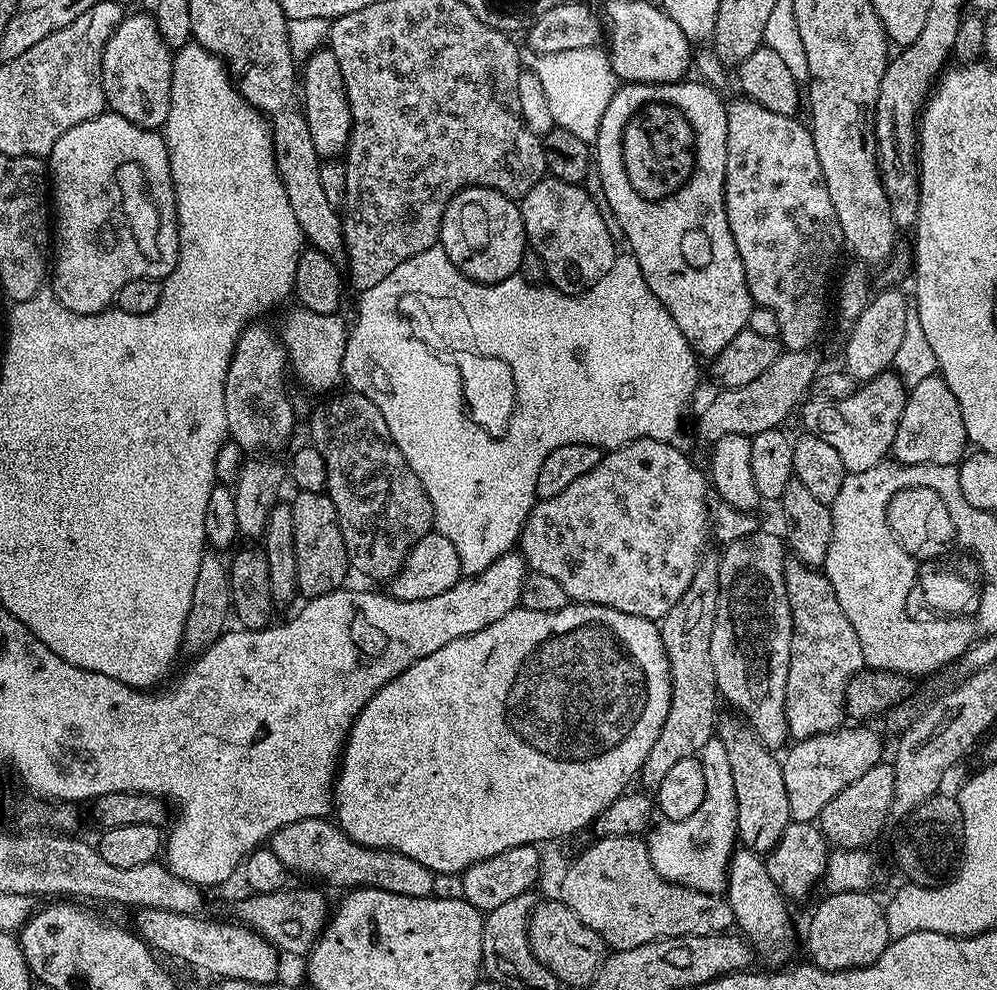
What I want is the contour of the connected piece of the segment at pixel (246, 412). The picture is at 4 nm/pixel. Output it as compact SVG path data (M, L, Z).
M249 323L234 346L224 379L228 436L246 454L276 454L288 444L296 428L296 412L284 389L286 353L275 331L264 324Z

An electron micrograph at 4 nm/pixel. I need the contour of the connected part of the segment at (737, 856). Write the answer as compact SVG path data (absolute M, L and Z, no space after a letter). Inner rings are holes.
M743 846L737 847L732 853L732 861L728 867L726 899L735 927L751 944L753 953L757 957L765 956L772 963L769 965L787 965L784 963L796 952L796 932L792 929L792 916L788 913L790 904L780 888L774 886L774 878L766 874L761 853L751 852Z

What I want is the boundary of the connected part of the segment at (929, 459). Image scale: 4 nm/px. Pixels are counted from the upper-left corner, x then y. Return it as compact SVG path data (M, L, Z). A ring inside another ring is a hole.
M937 374L930 378L922 378L922 382L911 385L908 401L902 410L902 418L898 421L898 434L894 434L891 459L896 459L895 463L900 466L913 464L959 465L960 461L965 459L969 448L966 425L962 422L962 409L958 406L958 398L954 398L954 394L950 392L950 386L946 386L943 378Z

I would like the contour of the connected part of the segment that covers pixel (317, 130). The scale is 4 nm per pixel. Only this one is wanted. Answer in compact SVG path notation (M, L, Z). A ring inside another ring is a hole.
M321 46L315 52L311 52L303 64L302 107L305 120L309 124L314 148L324 160L343 157L348 151L352 133L352 115L342 82L342 66L338 66L338 58L334 58L331 48L327 46Z

